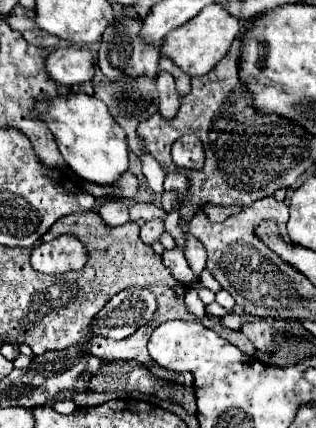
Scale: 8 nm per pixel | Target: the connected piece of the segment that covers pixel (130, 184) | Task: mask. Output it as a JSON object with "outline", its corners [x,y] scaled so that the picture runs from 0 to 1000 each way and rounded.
{"outline":[[[396,402],[396,407],[377,416],[377,425],[370,425],[364,435],[389,439],[389,444],[396,444],[396,458],[408,458],[408,463],[421,463],[421,458],[434,453],[434,444],[440,444],[434,411],[427,411],[427,407],[415,407],[415,402]]]}

